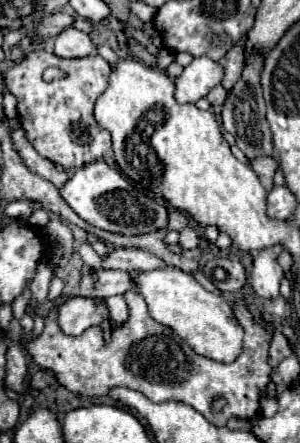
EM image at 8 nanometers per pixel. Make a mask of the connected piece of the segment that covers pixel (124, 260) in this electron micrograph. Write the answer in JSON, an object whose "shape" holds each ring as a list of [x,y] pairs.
{"shape":[[[116,249],[102,261],[102,269],[124,269],[124,271],[134,271],[134,273],[144,273],[152,269],[162,269],[166,263],[144,251],[144,249]]]}

